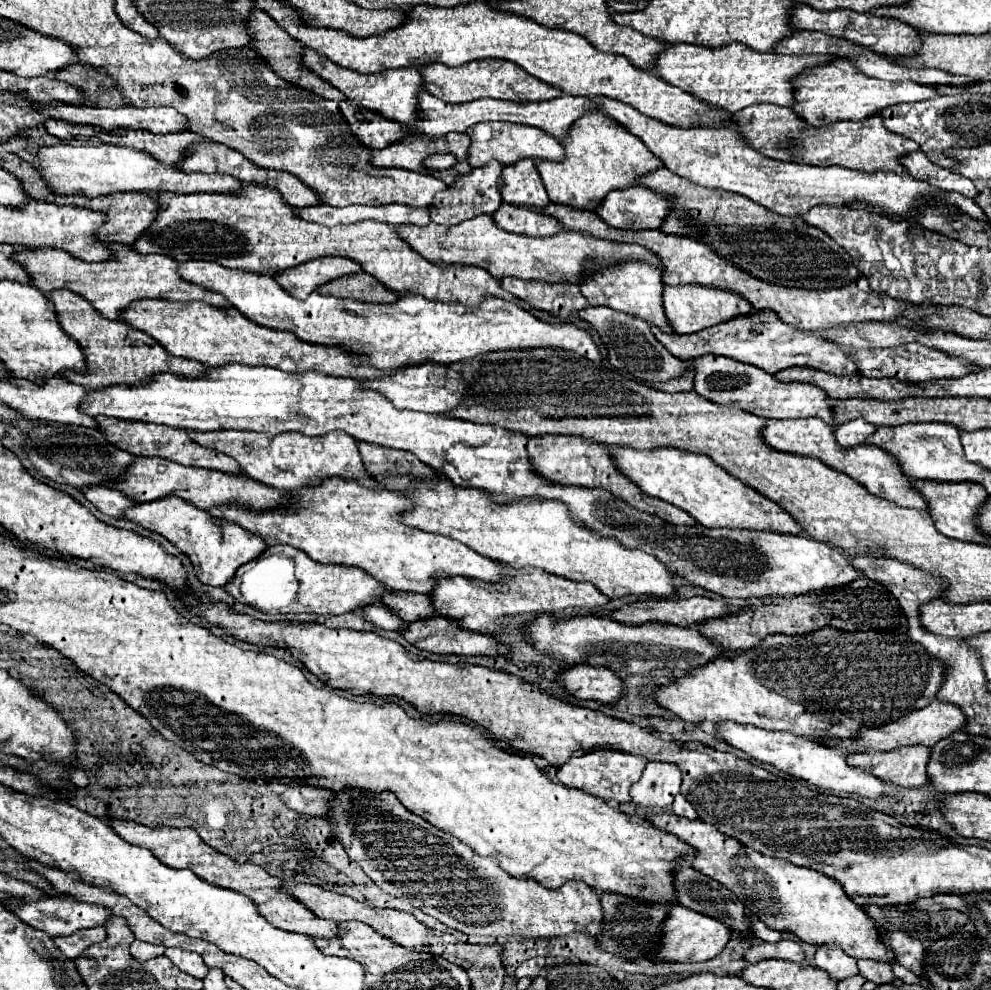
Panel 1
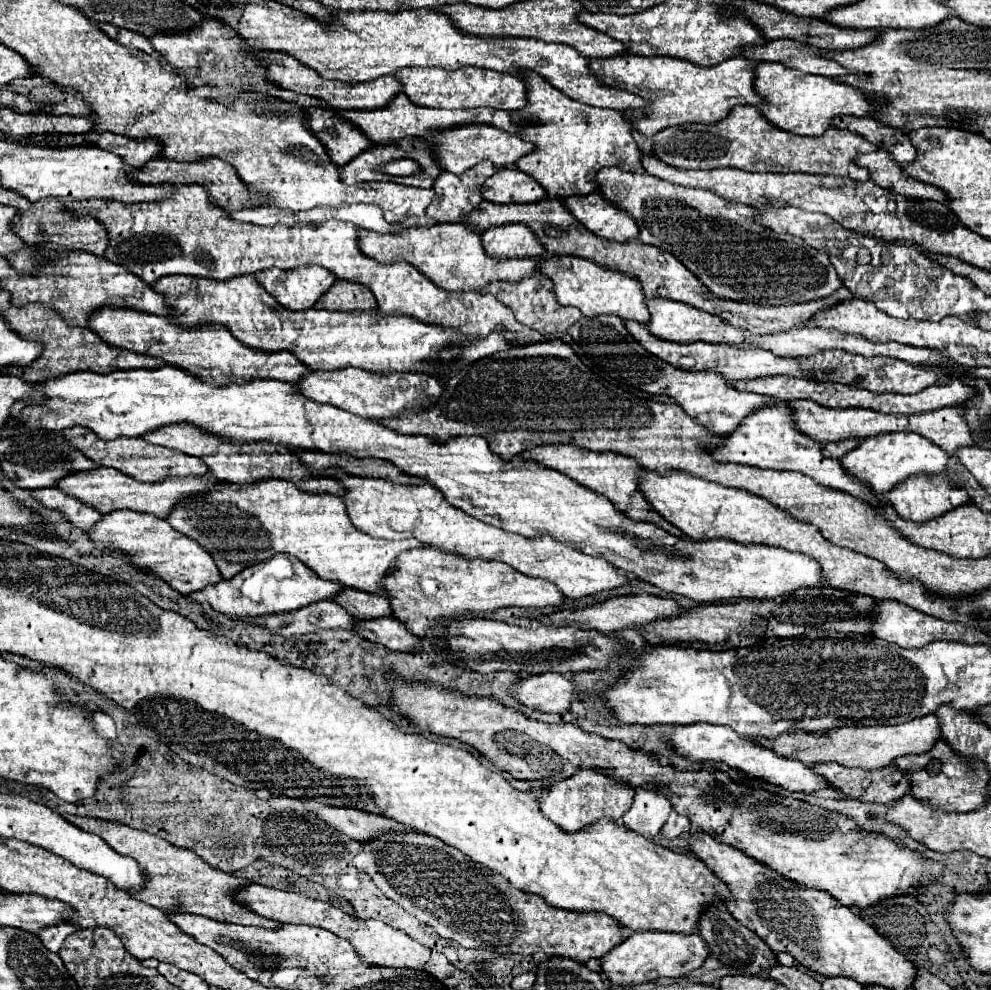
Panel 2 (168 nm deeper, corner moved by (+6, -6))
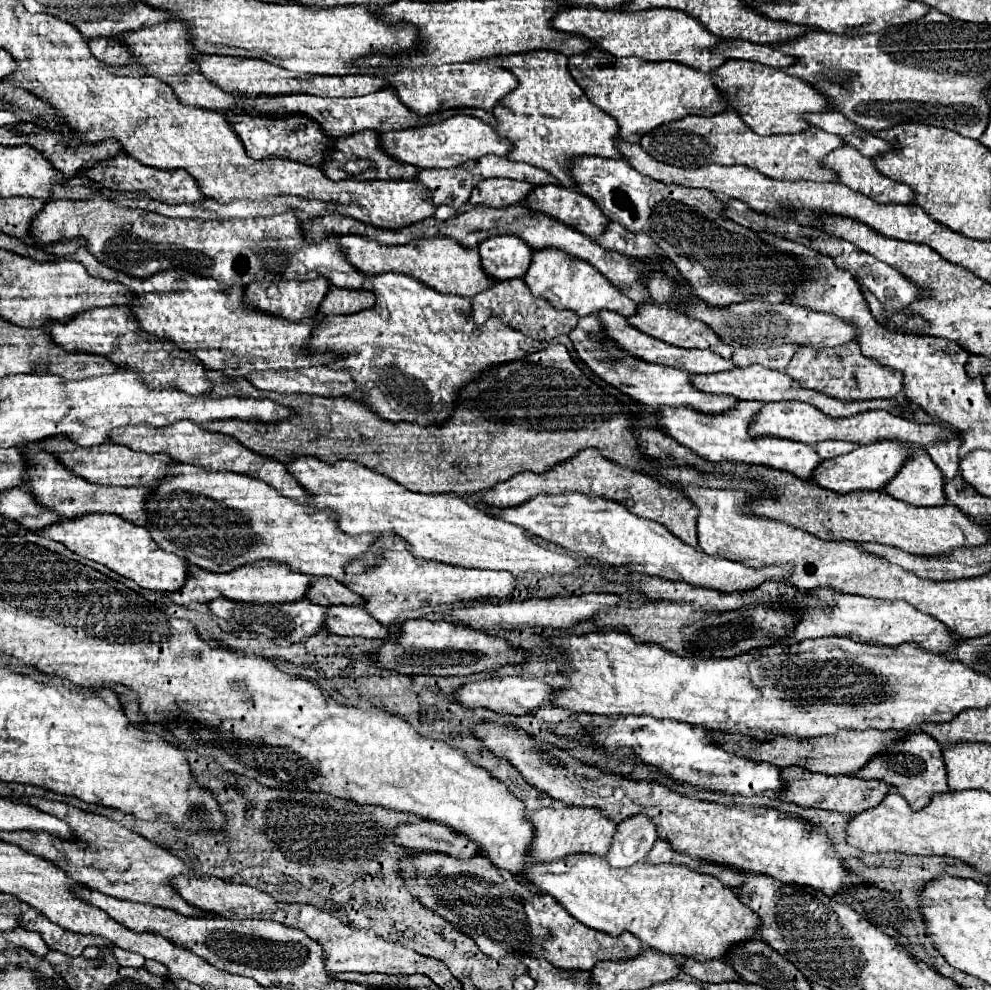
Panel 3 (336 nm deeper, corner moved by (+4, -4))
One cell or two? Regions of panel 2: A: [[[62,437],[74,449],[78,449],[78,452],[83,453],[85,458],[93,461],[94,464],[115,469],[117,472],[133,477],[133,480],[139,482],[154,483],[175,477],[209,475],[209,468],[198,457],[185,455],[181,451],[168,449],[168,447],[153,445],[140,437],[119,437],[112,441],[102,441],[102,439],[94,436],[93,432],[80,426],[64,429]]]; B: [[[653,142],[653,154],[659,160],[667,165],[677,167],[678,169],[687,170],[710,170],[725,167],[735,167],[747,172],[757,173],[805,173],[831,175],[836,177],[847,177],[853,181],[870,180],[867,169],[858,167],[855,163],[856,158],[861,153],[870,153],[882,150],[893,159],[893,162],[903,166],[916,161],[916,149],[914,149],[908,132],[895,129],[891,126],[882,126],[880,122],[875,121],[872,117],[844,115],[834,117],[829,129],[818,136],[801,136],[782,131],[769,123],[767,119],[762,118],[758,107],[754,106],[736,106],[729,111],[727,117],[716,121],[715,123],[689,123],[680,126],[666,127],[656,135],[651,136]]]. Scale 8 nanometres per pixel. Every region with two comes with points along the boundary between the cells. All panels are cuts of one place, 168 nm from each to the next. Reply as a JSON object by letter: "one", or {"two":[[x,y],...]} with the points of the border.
{"A":"one","B":{"two":[[830,126],[852,131],[871,142],[878,149]]}}

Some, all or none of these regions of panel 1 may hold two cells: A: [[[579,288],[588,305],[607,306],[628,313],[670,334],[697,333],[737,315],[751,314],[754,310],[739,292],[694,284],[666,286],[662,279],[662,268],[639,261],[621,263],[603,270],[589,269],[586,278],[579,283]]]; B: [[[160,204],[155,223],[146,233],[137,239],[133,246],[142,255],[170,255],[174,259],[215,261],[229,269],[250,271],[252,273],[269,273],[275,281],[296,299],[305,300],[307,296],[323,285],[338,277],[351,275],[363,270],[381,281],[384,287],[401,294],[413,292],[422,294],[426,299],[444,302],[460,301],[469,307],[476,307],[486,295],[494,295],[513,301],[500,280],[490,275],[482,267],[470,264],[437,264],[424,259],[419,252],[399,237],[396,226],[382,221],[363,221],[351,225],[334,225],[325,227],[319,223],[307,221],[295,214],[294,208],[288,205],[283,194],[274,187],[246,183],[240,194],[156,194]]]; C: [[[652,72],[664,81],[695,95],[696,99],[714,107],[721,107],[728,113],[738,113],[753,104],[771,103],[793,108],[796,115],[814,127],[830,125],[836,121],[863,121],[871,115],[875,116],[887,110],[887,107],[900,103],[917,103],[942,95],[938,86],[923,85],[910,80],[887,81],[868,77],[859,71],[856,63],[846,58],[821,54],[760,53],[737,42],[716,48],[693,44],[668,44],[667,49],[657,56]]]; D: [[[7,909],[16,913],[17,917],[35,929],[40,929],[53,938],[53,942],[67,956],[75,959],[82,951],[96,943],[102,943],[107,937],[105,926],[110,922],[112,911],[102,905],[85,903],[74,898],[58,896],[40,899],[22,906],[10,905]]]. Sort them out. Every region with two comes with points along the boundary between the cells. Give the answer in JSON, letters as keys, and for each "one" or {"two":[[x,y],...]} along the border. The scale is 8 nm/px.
{"A":{"two":[[666,286],[662,290],[662,307],[667,322],[674,331]]},"B":{"two":[[362,269],[358,262],[346,256],[325,255],[280,270],[274,275]]},"C":{"two":[[835,57],[825,65],[806,70],[793,81],[795,87],[793,107]]},"D":{"two":[[104,926],[99,925],[79,929],[68,935],[58,935],[53,938]]}}

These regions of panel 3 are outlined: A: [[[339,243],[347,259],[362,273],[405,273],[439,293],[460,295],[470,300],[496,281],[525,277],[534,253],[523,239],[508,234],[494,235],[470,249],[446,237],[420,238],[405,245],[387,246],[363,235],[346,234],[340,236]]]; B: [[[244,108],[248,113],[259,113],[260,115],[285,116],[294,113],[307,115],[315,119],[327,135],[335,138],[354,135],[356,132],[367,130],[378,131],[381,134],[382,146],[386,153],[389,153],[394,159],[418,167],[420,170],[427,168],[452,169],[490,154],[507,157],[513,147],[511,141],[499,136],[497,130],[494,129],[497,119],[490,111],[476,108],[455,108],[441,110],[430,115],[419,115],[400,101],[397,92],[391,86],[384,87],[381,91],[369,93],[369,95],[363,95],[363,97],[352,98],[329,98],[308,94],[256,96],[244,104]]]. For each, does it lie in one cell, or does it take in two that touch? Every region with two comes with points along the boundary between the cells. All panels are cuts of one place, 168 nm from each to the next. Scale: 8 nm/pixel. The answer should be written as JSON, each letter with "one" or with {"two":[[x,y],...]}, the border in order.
{"A":{"two":[[475,248],[478,250],[482,268],[496,280]]},"B":{"two":[[493,127],[476,116],[458,113],[430,124],[387,130],[380,133]]}}

